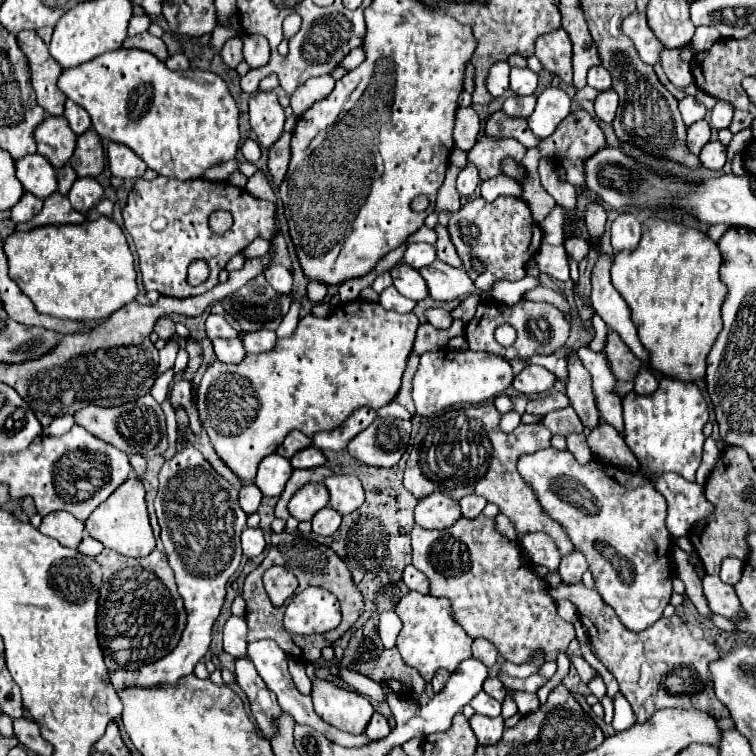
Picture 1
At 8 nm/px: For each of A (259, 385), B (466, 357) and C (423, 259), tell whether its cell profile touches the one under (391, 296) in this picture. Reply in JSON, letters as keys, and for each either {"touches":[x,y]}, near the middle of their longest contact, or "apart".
{"A":{"touches":[393,309]},"B":"apart","C":"apart"}

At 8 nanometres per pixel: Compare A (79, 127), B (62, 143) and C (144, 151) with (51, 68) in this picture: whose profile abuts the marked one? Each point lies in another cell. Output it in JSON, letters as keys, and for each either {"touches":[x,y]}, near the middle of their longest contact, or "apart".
{"A":{"touches":[63,106]},"B":{"touches":[55,115]},"C":{"touches":[58,86]}}

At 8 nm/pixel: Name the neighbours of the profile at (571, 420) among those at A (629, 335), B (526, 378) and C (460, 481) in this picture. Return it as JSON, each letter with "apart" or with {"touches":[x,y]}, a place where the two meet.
{"A":"apart","B":"apart","C":{"touches":[547,427]}}

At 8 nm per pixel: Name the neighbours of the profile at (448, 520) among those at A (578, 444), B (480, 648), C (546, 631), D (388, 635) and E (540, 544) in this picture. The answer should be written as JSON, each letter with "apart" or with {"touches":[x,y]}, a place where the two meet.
{"A":"apart","B":"apart","C":{"touches":[438,529]},"D":"apart","E":"apart"}

